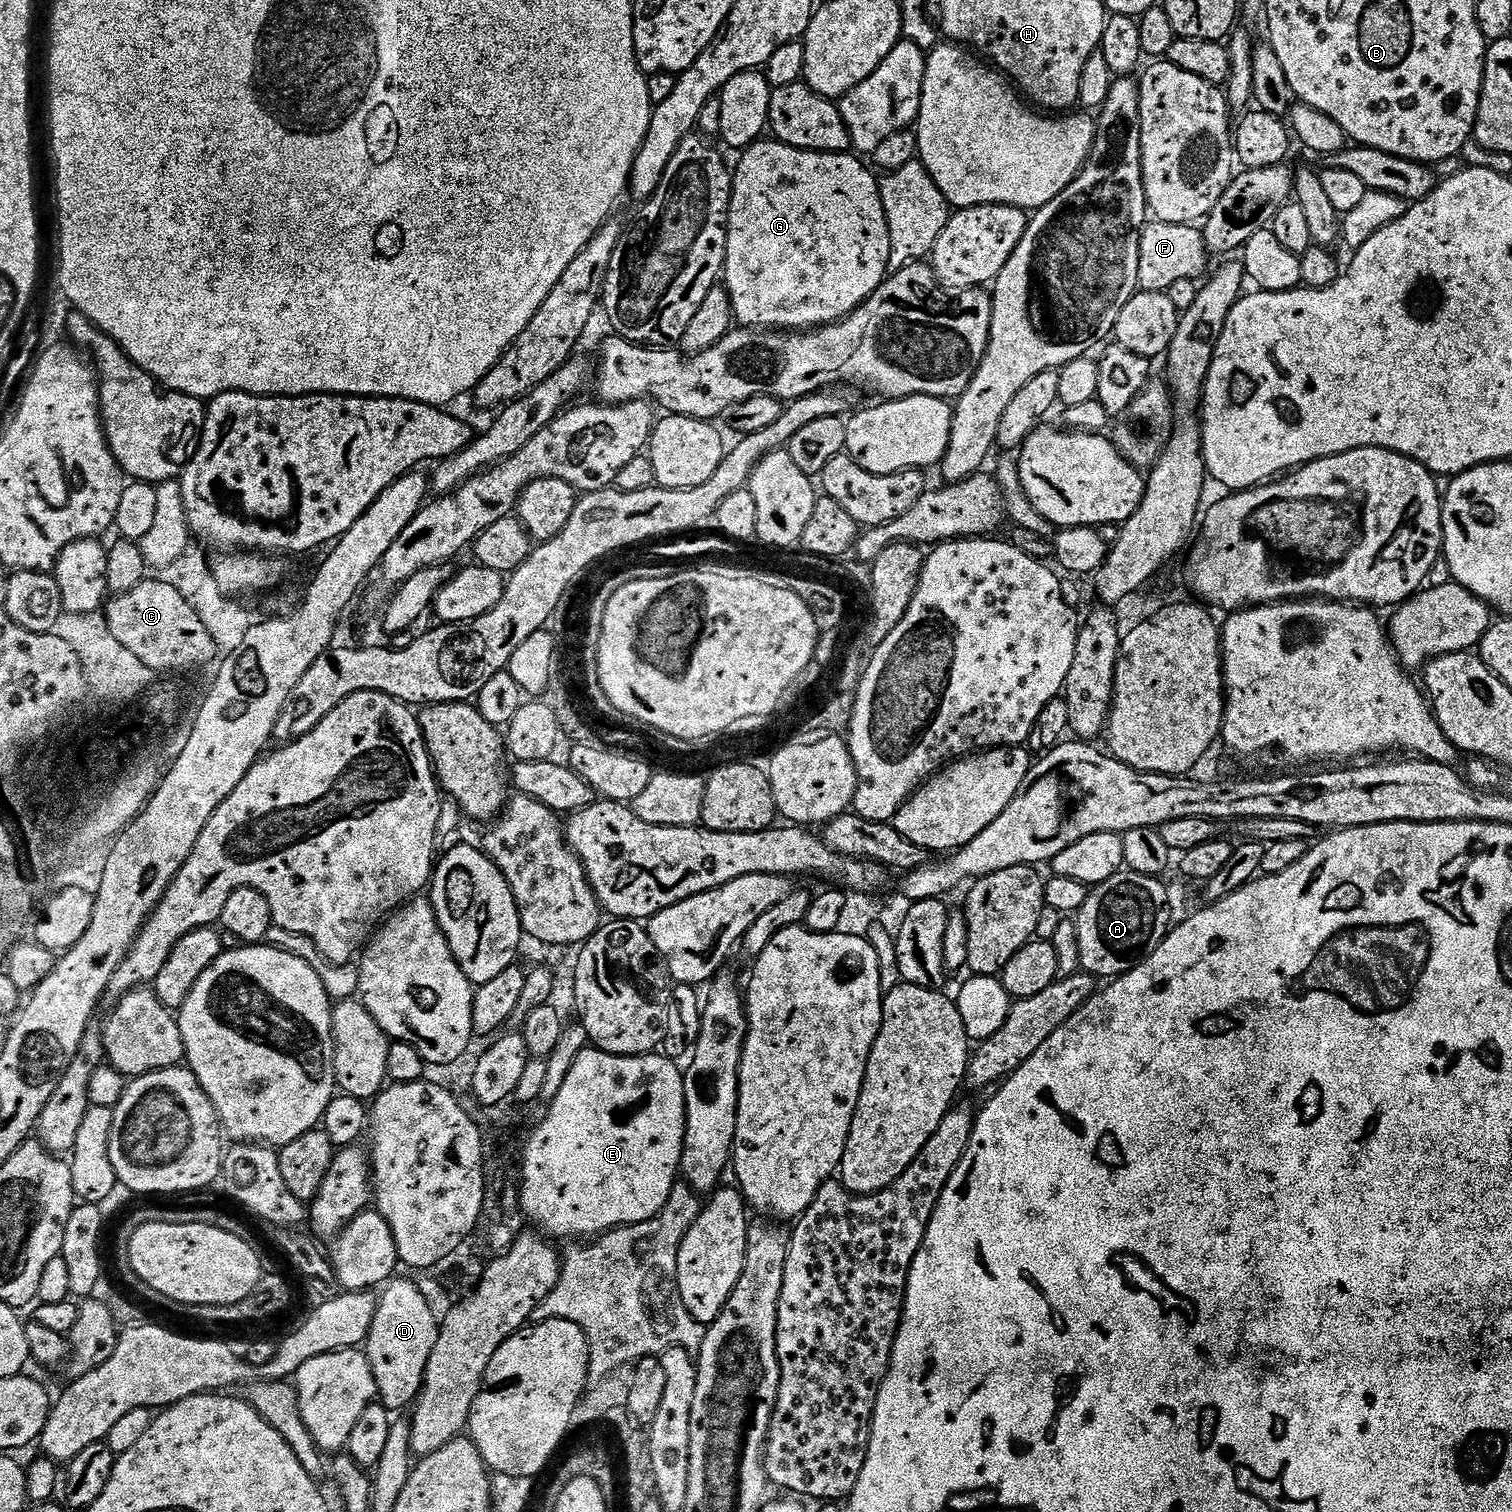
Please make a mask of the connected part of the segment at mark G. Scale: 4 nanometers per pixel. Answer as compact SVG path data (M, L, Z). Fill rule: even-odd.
M761 138L757 140L756 143L749 144L747 148L739 153L739 156L740 161L738 161L737 164L734 164L734 171L732 172L732 197L730 198L730 206L728 207L728 241L726 242L726 258L724 259L724 271L722 273L722 284L723 287L727 288L728 293L730 294L732 315L735 323L746 328L811 330L826 324L832 324L835 320L843 320L845 316L849 316L849 314L851 314L862 302L866 302L866 298L870 298L870 294L874 294L874 290L878 290L878 286L889 275L888 259L890 258L890 230L886 226L886 210L882 206L880 180L878 179L877 173L873 171L867 163L864 165L862 161L855 160L855 158L860 158L857 158L855 155L849 154L848 152L811 152L810 150L798 150L794 146L786 146L781 140L775 138Z

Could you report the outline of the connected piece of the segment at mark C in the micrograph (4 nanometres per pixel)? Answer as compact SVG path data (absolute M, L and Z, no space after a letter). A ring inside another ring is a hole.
M145 578L133 590L120 596L111 597L104 608L104 615L112 636L129 649L146 666L156 674L164 674L166 670L180 672L204 666L217 659L218 651L212 635L208 633L206 625L202 623L196 611L181 596L176 584L164 580Z

